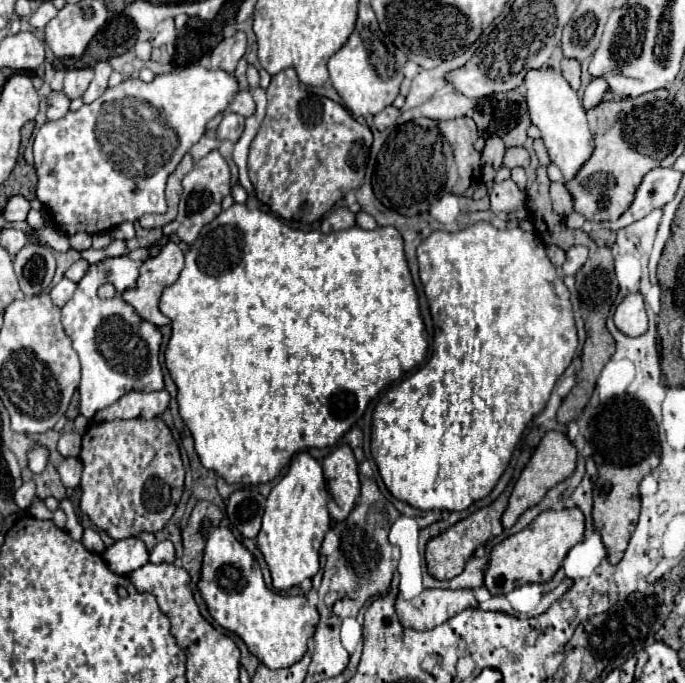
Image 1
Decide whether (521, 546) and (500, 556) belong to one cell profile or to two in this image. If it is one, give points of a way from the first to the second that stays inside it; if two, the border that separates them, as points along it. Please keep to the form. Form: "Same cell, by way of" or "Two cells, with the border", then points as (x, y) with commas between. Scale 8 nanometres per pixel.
Same cell, by way of (520, 552)

